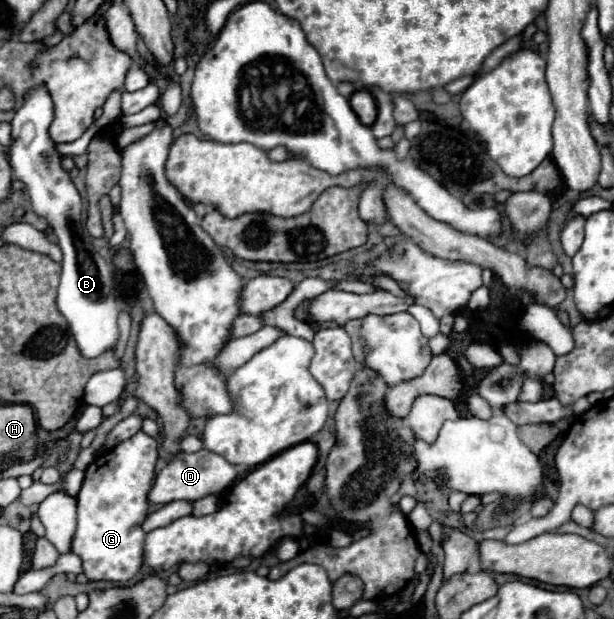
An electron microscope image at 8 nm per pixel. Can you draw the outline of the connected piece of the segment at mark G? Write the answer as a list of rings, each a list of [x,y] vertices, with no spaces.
[[[137,432],[133,438],[97,456],[85,470],[85,480],[77,494],[77,532],[71,542],[71,552],[81,558],[83,574],[89,580],[125,582],[141,568],[145,548],[141,524],[149,510],[145,494],[149,494],[151,478],[155,476],[155,462],[157,442]]]

